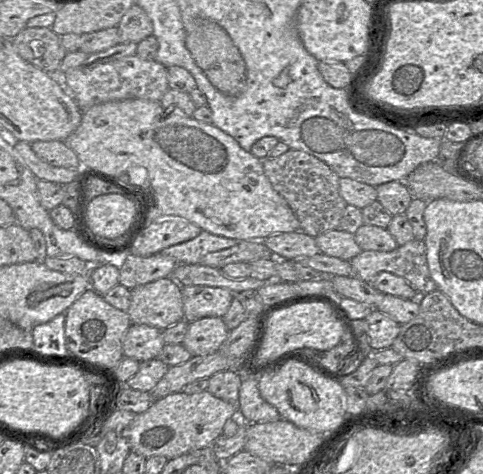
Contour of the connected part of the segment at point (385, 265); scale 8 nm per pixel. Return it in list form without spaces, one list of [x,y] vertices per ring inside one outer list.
[[[413,239],[390,252],[361,251],[350,260],[352,274],[366,282],[387,271],[404,278],[418,294],[437,289],[431,277],[423,240]]]

